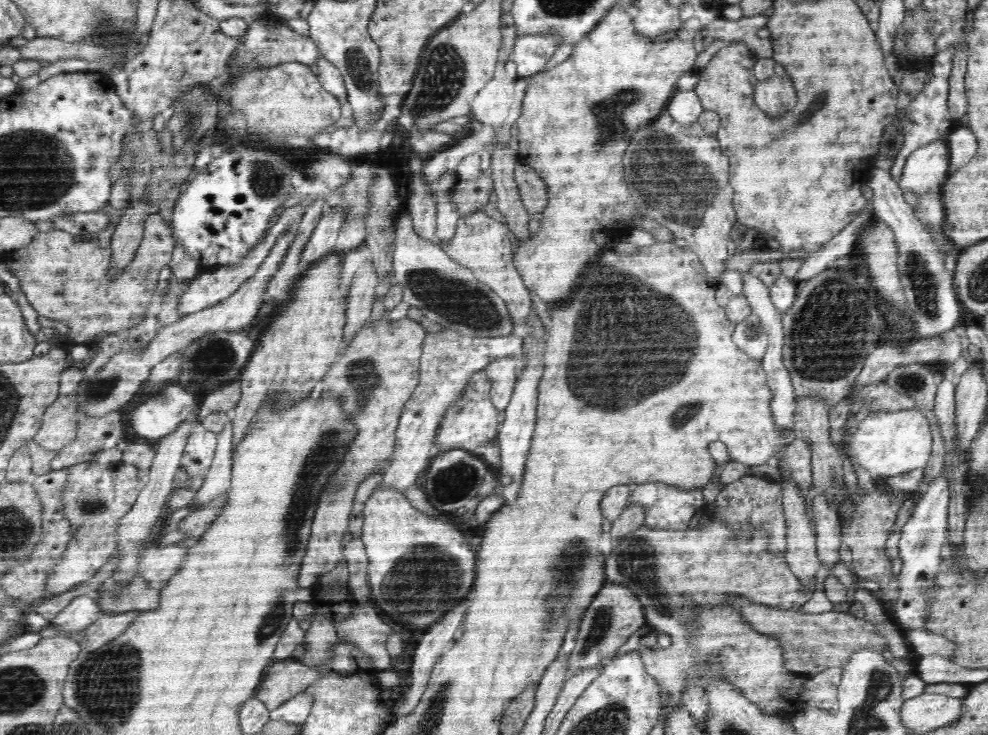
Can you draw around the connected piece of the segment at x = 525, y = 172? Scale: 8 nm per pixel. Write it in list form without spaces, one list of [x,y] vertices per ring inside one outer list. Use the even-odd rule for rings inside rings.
[[[518,162],[513,177],[519,190],[520,201],[522,201],[528,214],[542,212],[548,204],[548,190],[546,183],[539,177],[539,174],[528,165],[522,165]]]

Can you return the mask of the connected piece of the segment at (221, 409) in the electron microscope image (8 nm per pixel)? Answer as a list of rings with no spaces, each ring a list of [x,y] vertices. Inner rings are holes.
[[[241,379],[232,380],[228,386],[222,386],[218,390],[212,390],[202,400],[198,406],[198,416],[201,419],[210,416],[210,414],[230,414],[234,412],[238,400],[240,400],[240,382]]]

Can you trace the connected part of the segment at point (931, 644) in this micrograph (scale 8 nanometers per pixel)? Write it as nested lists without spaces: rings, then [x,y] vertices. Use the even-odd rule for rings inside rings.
[[[900,628],[900,630],[903,632],[904,638],[914,646],[914,650],[920,656],[939,654],[951,660],[954,652],[956,652],[956,642],[948,641],[948,639],[926,629]]]

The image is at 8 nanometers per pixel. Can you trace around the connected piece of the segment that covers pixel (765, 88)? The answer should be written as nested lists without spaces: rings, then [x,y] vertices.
[[[789,76],[768,78],[759,82],[753,97],[758,108],[772,118],[790,112],[796,106],[796,89]]]

